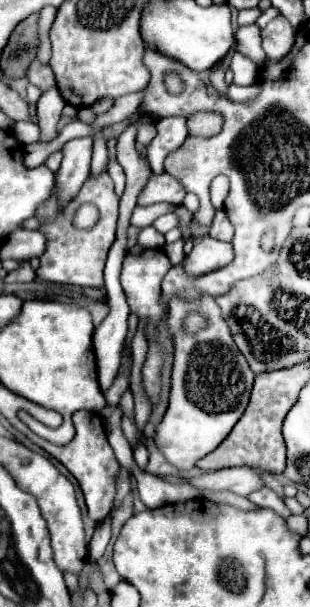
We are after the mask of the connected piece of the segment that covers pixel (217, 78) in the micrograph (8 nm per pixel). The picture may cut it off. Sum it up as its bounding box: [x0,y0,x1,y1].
[210,68,228,96]

